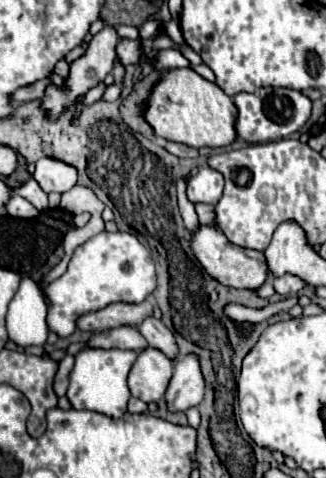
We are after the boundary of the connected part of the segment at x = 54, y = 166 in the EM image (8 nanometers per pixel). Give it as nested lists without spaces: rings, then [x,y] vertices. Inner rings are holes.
[[[45,156],[37,160],[33,178],[39,182],[39,186],[49,192],[67,192],[77,184],[77,168],[73,164],[67,164],[63,160]]]

